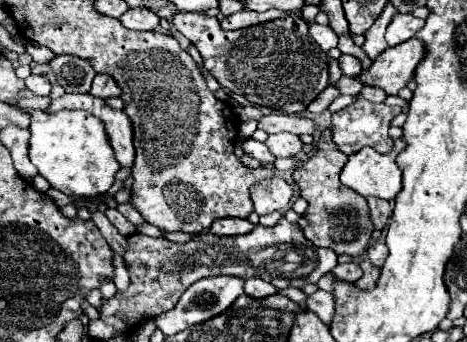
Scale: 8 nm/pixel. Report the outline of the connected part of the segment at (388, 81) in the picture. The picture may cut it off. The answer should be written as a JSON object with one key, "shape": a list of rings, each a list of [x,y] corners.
{"shape":[[[410,38],[394,48],[386,48],[368,70],[362,70],[360,80],[368,86],[382,88],[388,96],[396,96],[398,90],[412,80],[422,54],[424,46],[416,38]]]}

